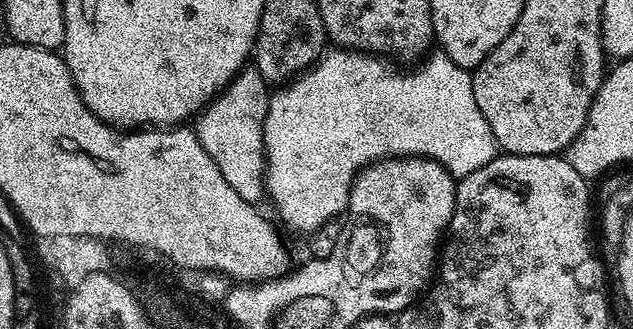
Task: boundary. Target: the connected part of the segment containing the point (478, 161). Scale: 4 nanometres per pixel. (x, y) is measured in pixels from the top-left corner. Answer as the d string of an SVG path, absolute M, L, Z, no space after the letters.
M332 47L311 69L306 69L303 73L293 76L291 80L277 88L281 88L277 93L275 90L269 96L268 110L264 120L264 155L266 158L264 187L267 200L269 202L272 200L280 208L281 222L279 221L279 224L281 226L284 224L286 228L297 229L300 233L312 233L315 229L322 228L327 221L334 220L336 216L339 218L347 210L350 191L352 184L356 182L357 172L367 165L373 165L375 161L383 161L385 157L429 157L431 161L437 161L442 168L447 169L456 179L478 171L478 167L486 167L486 163L490 163L497 157L498 146L490 131L490 123L486 123L482 111L478 111L478 103L474 103L474 87L469 70L458 67L458 63L454 63L454 59L450 59L442 51L425 56L415 66L417 69L413 73L399 73L398 70L391 69L388 65L391 64L387 60L371 53L357 53L351 49Z

